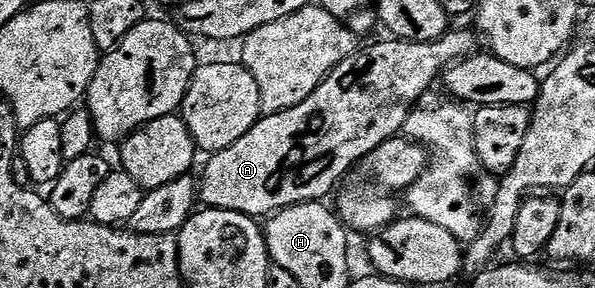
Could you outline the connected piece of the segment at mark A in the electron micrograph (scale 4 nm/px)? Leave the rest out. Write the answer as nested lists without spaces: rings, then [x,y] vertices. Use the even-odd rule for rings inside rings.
[[[452,29],[446,31],[445,36],[436,39],[430,43],[409,43],[406,39],[386,38],[386,43],[373,43],[369,48],[358,49],[353,52],[351,57],[347,57],[344,61],[329,74],[315,89],[315,93],[311,93],[311,97],[307,97],[307,101],[303,101],[299,105],[295,105],[286,111],[280,111],[274,115],[266,115],[259,120],[250,131],[243,133],[243,137],[239,137],[239,141],[235,141],[235,145],[231,145],[222,151],[212,152],[208,156],[209,164],[205,167],[205,172],[199,175],[199,199],[206,208],[214,211],[234,211],[235,213],[243,213],[254,217],[272,216],[274,213],[282,211],[285,207],[293,207],[296,203],[308,203],[310,201],[321,201],[326,197],[334,194],[333,186],[348,173],[349,170],[356,168],[363,157],[367,157],[367,153],[371,153],[371,149],[375,149],[379,145],[383,145],[383,141],[388,139],[396,139],[404,132],[407,117],[413,112],[413,108],[417,106],[419,100],[423,96],[430,94],[433,82],[440,80],[444,72],[448,71],[454,63],[460,63],[462,59],[470,59],[471,56],[478,54],[477,39],[479,43],[479,35],[476,30],[472,31],[454,31]]]

